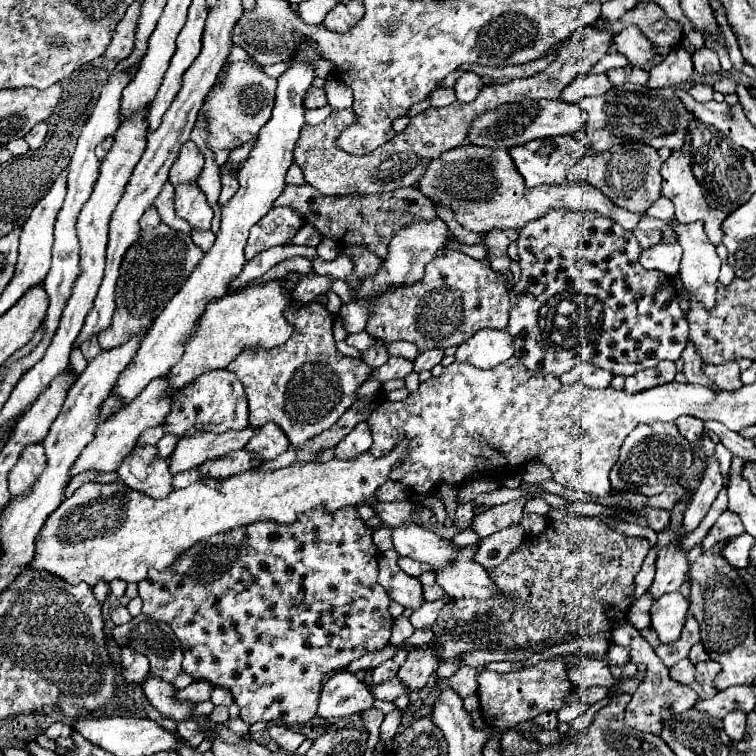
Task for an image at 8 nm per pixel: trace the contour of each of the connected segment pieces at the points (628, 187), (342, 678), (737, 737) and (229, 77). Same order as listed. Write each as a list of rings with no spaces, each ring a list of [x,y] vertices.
[[[629,143],[629,145],[613,145],[613,149],[603,153],[585,155],[571,171],[569,181],[589,181],[599,187],[605,195],[609,195],[615,205],[631,211],[631,213],[645,213],[661,195],[661,159],[657,151],[643,143]]]
[[[339,673],[321,689],[317,715],[323,719],[347,717],[373,707],[373,695],[353,673]]]
[[[731,711],[731,713],[723,719],[723,727],[725,727],[725,733],[727,733],[733,741],[741,741],[741,737],[745,735],[745,713],[741,713],[741,711]]]
[[[231,63],[225,71],[221,85],[215,89],[213,97],[207,99],[203,111],[209,119],[209,147],[233,149],[245,141],[253,141],[259,129],[269,121],[273,101],[275,101],[277,79],[271,79],[263,73],[261,67],[249,63]]]

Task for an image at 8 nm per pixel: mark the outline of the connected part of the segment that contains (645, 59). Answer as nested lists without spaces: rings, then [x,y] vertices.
[[[627,25],[621,33],[613,38],[611,50],[619,52],[635,67],[651,63],[659,53],[651,47],[651,41],[637,29],[637,25]]]

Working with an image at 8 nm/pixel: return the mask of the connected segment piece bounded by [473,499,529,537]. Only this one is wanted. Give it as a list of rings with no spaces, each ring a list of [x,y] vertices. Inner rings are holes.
[[[519,499],[519,501],[485,509],[481,515],[473,519],[473,529],[479,533],[479,537],[489,537],[491,533],[497,533],[509,525],[519,525],[527,501],[529,499]]]

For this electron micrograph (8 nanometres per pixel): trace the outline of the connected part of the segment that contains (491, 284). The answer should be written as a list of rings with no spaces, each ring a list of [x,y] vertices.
[[[451,253],[451,255],[441,255],[435,257],[427,269],[425,277],[417,281],[415,285],[409,287],[399,287],[393,293],[387,293],[385,297],[379,297],[373,303],[373,317],[369,319],[367,333],[373,335],[379,341],[393,343],[393,341],[409,341],[419,347],[419,353],[425,349],[447,349],[451,345],[461,345],[467,341],[475,331],[483,327],[493,327],[493,329],[505,329],[507,325],[507,311],[509,311],[509,289],[501,273],[491,269],[487,259],[473,259],[465,253]]]

